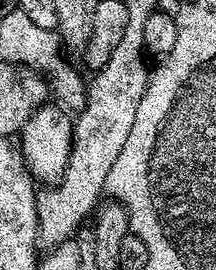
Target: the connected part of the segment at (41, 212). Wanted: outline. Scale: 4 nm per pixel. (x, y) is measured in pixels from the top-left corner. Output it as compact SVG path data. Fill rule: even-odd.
M124 41L118 42L108 61L87 85L88 101L74 120L72 154L66 170L55 186L36 193L38 244L41 249L53 250L71 241L75 232L87 222L88 215L97 211L96 203L106 192L104 183L110 174L110 166L118 162L118 154L122 154L130 130L134 130L138 108L148 89L150 72L144 69L144 58L137 48Z

